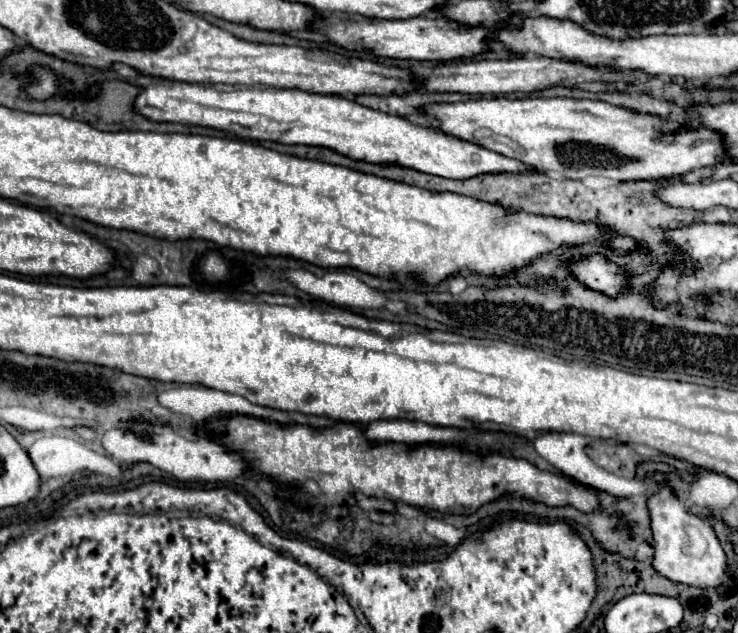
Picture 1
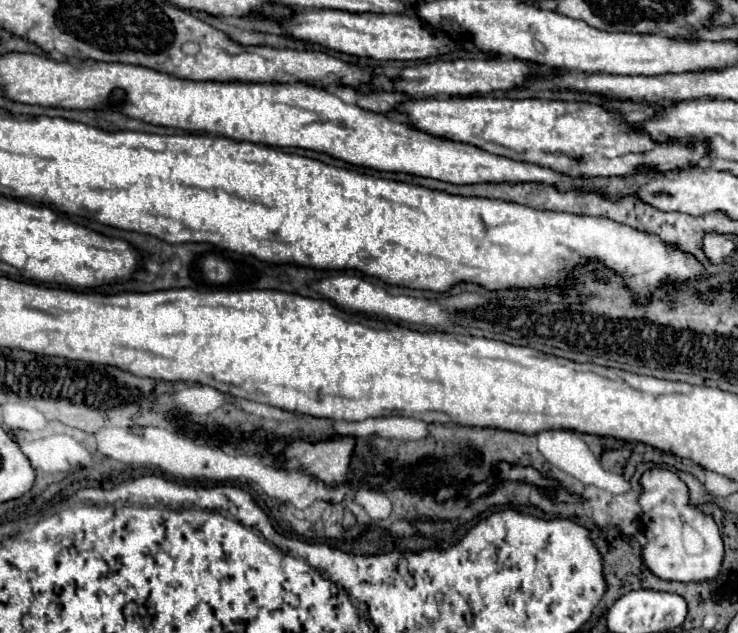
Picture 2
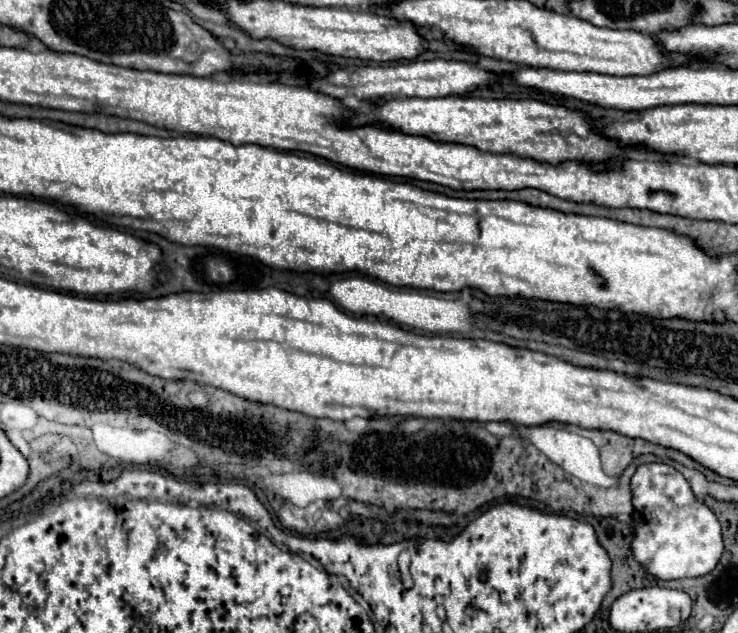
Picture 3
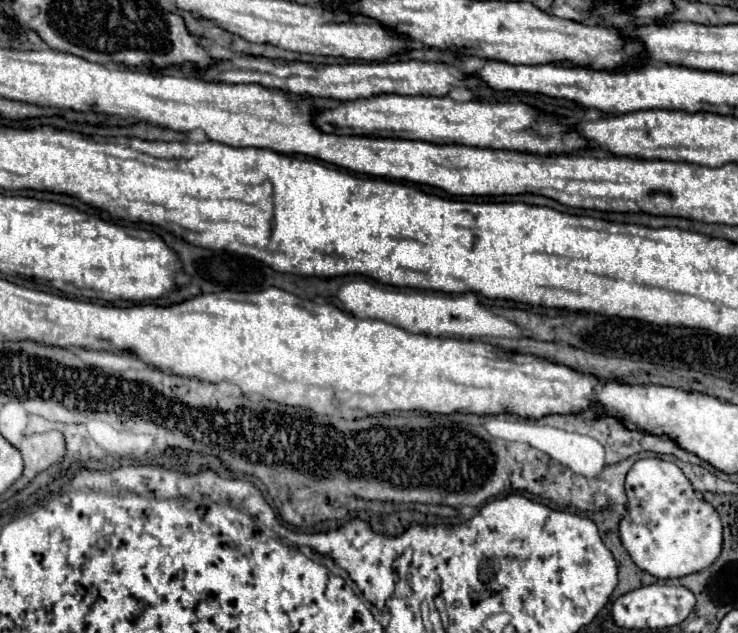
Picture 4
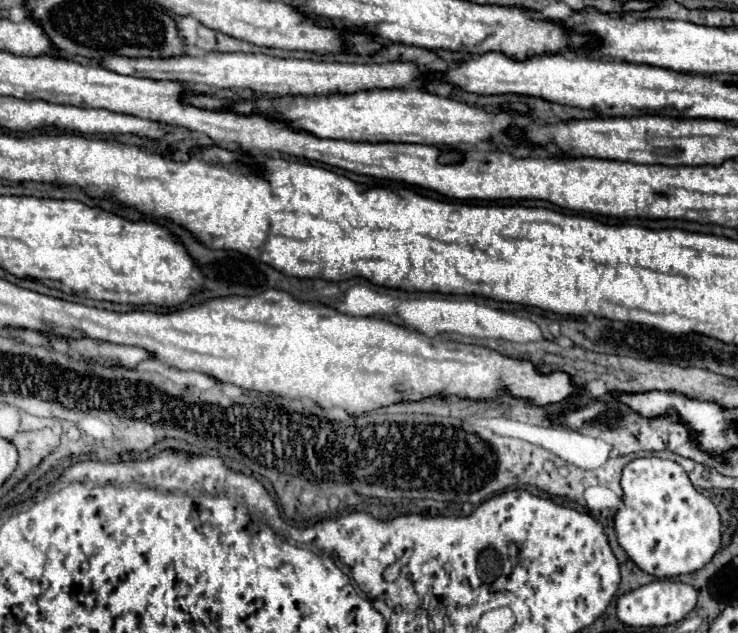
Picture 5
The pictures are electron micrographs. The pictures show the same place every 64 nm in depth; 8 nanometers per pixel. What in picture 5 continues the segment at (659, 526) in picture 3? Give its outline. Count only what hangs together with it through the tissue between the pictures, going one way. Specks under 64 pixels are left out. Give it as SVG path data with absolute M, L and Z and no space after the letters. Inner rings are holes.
M636 458L622 474L622 508L616 512L614 528L620 546L634 564L656 576L672 578L704 568L720 548L720 514L700 494L684 468L672 460Z

